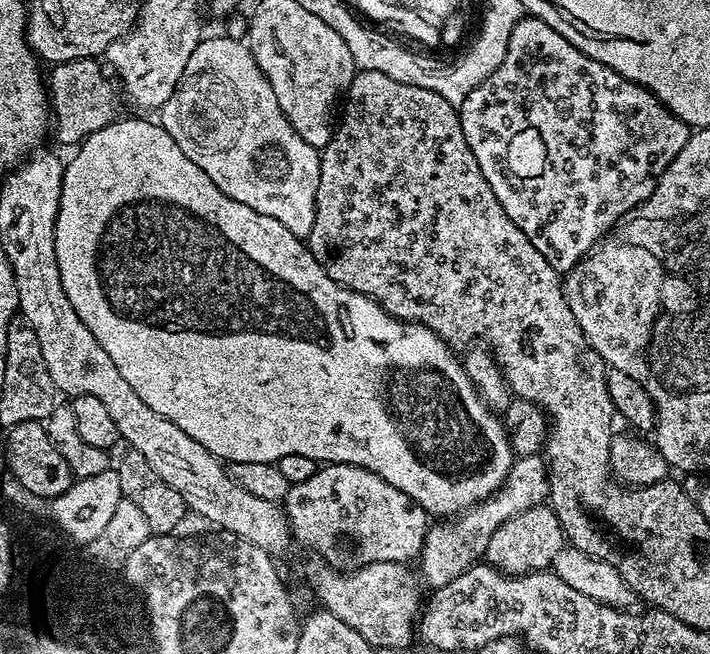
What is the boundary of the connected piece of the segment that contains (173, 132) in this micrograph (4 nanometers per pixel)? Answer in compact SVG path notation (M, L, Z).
M225 34L212 36L209 40L208 37L201 39L194 54L190 54L190 62L186 62L186 70L182 70L182 78L178 82L174 94L170 94L167 102L158 109L158 123L166 130L166 134L170 134L170 138L174 138L174 142L178 142L182 154L186 154L186 158L190 158L190 162L194 162L194 166L198 166L202 170L206 170L206 174L210 174L210 182L214 182L214 186L218 186L218 190L222 190L222 194L234 198L234 202L242 202L242 206L250 206L250 210L258 210L258 214L270 214L270 218L278 218L278 222L282 222L282 226L286 226L286 230L290 230L290 234L301 238L306 238L310 234L310 230L314 226L321 149L310 146L310 142L306 142L306 138L302 138L302 134L298 134L298 130L294 130L294 126L290 126L286 114L282 114L282 106L278 106L278 98L274 98L274 90L270 90L270 82L254 62L254 54L248 49L247 43L232 40Z

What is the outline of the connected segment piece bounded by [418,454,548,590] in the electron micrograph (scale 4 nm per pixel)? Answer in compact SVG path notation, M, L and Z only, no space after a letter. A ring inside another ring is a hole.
M540 454L521 456L513 459L512 468L504 484L494 495L477 502L473 508L466 508L463 512L441 519L429 527L424 538L424 545L420 550L418 565L419 575L424 575L423 583L429 584L429 589L435 590L446 586L446 582L454 582L458 574L465 572L483 557L486 546L490 546L490 538L494 530L502 526L514 514L522 514L522 510L530 510L535 504L542 504L548 498L548 466Z

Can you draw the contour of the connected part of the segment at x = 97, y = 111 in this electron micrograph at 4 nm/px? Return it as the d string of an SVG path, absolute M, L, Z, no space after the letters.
M96 58L75 60L55 65L51 69L52 73L50 71L47 73L50 116L54 121L54 136L56 132L58 143L79 146L90 134L102 130L107 124L114 123L121 115L121 89L117 81L106 71L105 65L100 63L101 61Z

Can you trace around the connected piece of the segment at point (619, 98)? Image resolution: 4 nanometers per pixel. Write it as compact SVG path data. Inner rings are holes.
M527 14L518 22L518 26L514 26L514 31L510 34L510 42L506 50L506 58L502 58L502 66L498 66L494 74L486 77L482 86L471 90L467 98L458 105L458 111L462 134L466 134L466 142L470 142L470 150L474 150L474 158L478 158L478 166L482 174L486 182L490 182L490 190L494 190L494 198L502 202L502 210L506 210L510 222L514 222L514 226L518 226L522 234L526 234L526 238L534 242L542 258L546 258L546 262L550 262L550 266L554 266L561 274L571 272L600 243L602 237L620 223L623 217L631 214L642 202L646 202L650 194L654 194L657 178L664 173L670 162L674 162L678 150L686 146L690 135L688 125L683 124L651 90L622 78L622 74L618 74L602 62L594 62L594 58L582 54L578 46L566 42L566 38L562 38L562 34L554 30L554 26L546 26L546 22Z

